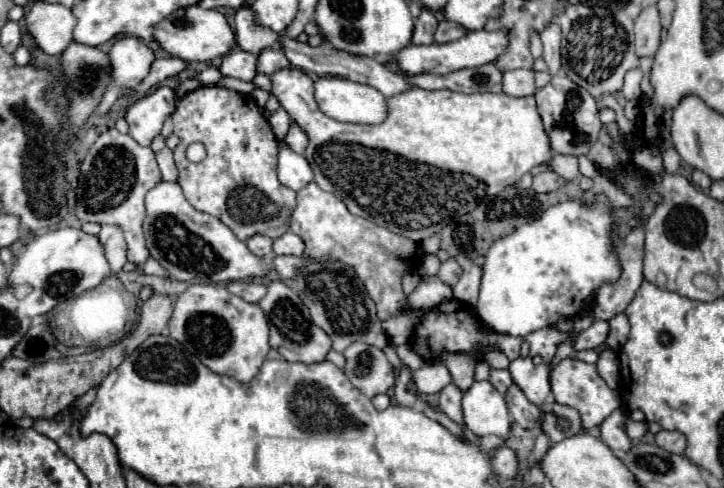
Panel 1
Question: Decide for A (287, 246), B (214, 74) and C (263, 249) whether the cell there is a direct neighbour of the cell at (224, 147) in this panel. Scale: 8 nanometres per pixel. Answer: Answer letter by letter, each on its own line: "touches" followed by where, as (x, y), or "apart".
A: touches (280, 235)
B: touches (209, 84)
C: touches (261, 235)

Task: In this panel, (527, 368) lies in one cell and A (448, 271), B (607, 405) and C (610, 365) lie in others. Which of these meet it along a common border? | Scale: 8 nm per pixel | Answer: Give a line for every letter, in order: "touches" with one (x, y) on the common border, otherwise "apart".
A: apart
B: touches (549, 385)
C: apart

